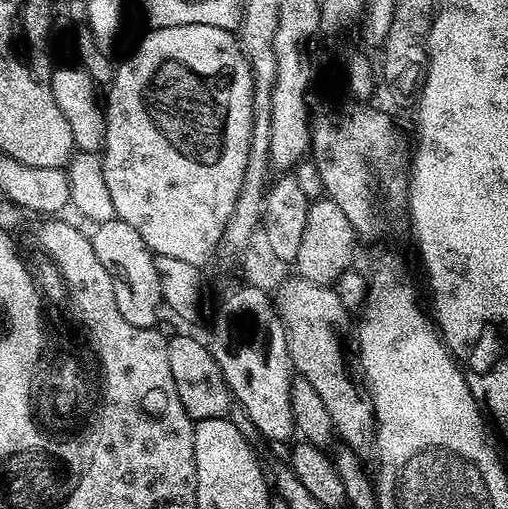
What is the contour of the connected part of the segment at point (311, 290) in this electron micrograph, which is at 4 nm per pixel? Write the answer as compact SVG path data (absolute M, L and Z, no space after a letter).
M300 275L285 280L279 293L275 297L275 306L277 314L281 318L281 323L285 327L285 336L288 339L288 353L290 364L294 370L304 379L311 381L319 397L327 408L327 413L332 415L333 428L336 434L344 440L346 444L359 445L363 437L376 428L376 419L374 417L374 405L367 391L364 391L360 384L355 383L354 379L347 375L343 349L337 337L335 329L339 323L347 319L347 311L340 295L335 291L336 288L328 284L317 283L311 279L303 278Z

